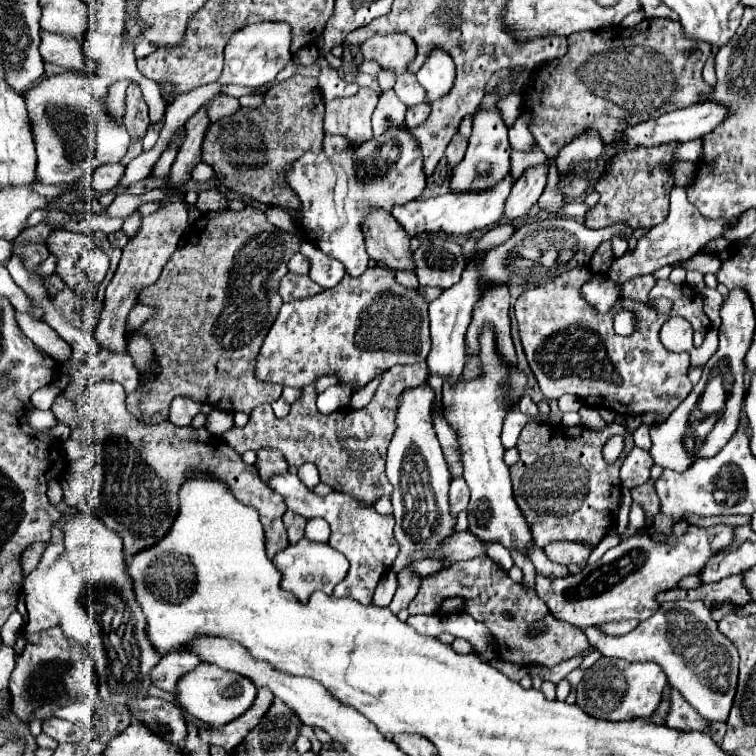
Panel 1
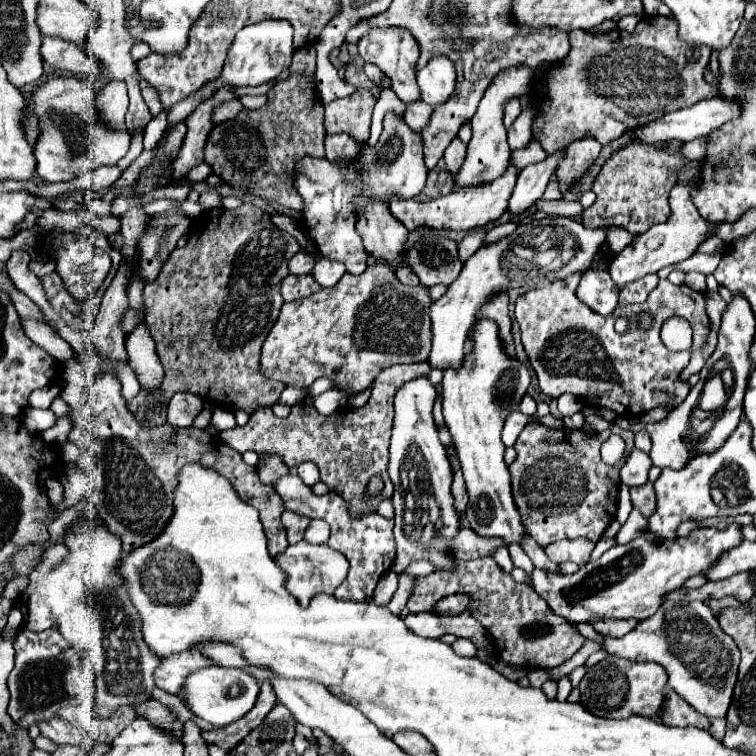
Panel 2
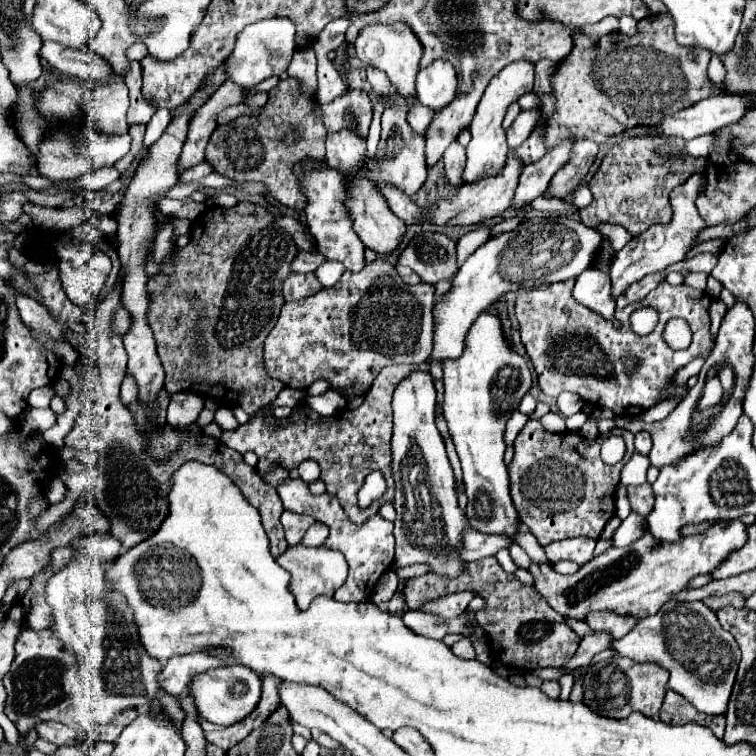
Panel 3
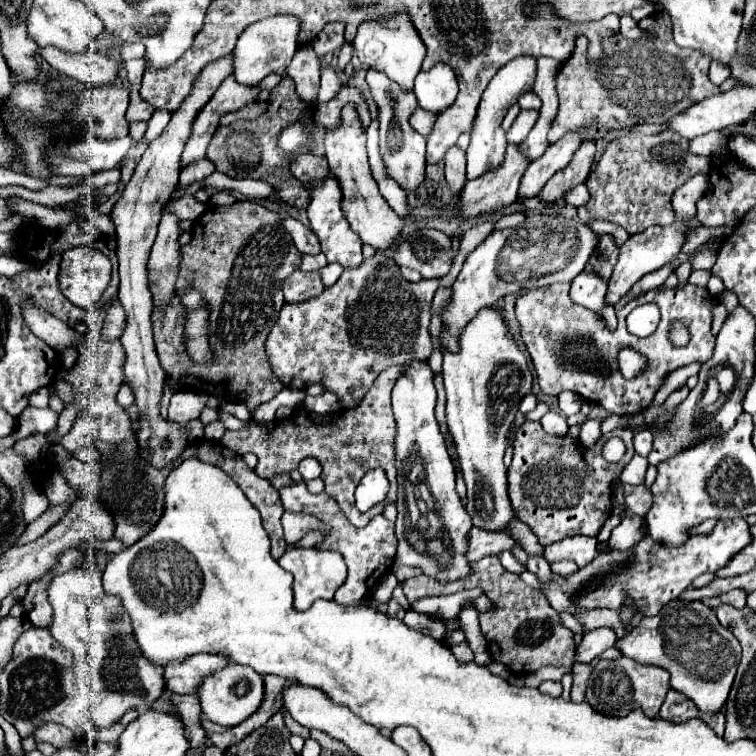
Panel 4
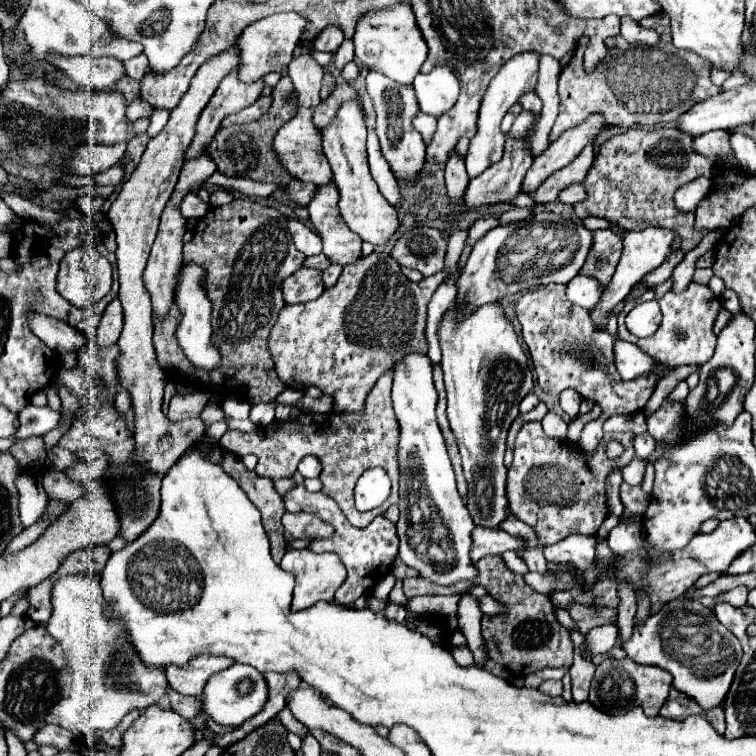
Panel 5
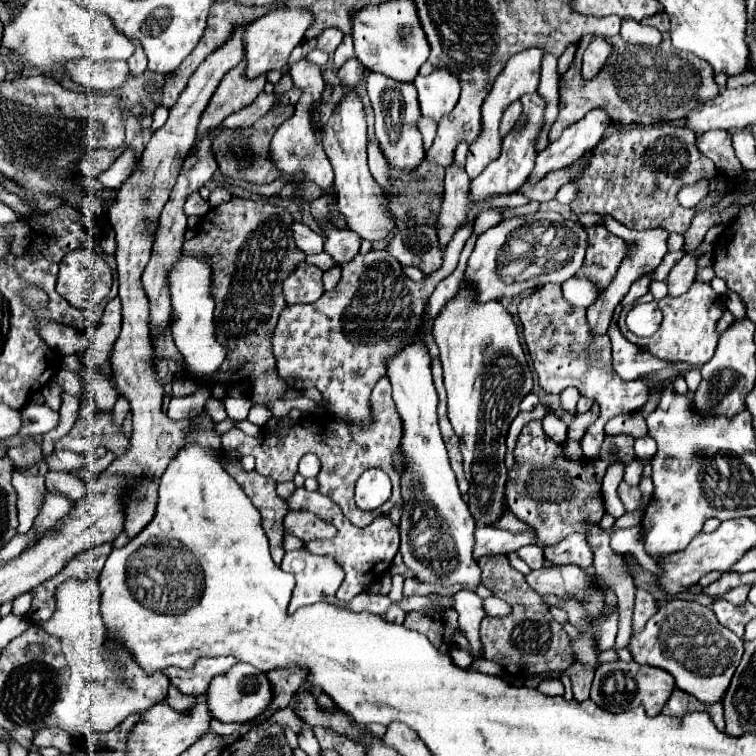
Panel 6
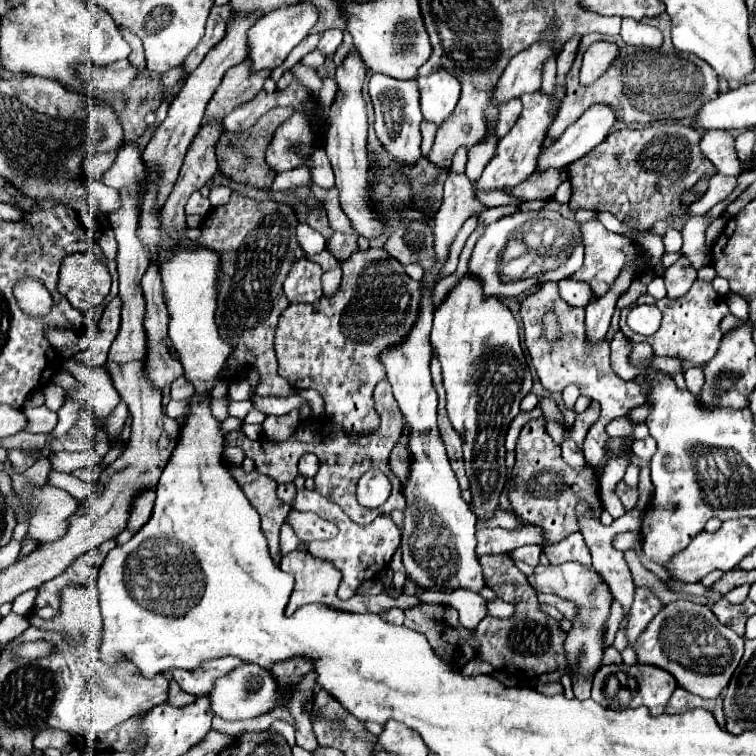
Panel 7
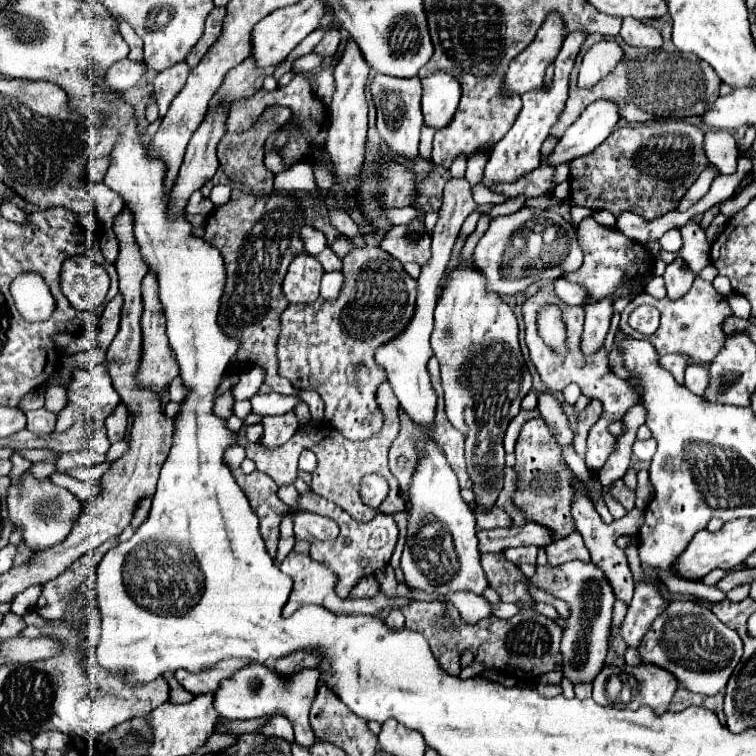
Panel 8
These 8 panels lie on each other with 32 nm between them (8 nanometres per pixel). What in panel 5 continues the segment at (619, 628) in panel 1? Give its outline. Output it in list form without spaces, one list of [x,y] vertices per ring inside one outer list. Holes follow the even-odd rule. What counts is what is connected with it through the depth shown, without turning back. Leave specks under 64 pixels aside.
[[[570,604],[566,610],[574,618],[574,624],[580,628],[582,634],[588,634],[590,628],[594,628],[594,626],[600,626],[600,624],[606,624],[606,622],[616,620],[616,610],[612,610],[612,608],[604,608],[602,612],[600,610],[594,610],[592,612],[592,610],[584,608],[584,606]]]

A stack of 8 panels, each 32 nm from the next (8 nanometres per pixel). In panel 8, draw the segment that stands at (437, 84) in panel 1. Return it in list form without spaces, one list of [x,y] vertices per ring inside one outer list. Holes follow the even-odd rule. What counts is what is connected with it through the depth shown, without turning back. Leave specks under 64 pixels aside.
[[[436,72],[428,78],[422,78],[422,114],[424,124],[440,130],[452,122],[460,102],[460,84],[446,72]]]

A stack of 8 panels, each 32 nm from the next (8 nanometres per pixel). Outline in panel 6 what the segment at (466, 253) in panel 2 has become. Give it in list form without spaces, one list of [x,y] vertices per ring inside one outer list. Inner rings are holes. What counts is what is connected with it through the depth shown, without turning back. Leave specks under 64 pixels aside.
[[[489,210],[480,213],[476,218],[473,233],[480,235],[488,228],[495,226],[502,220],[503,214],[504,210],[498,212],[496,210]]]

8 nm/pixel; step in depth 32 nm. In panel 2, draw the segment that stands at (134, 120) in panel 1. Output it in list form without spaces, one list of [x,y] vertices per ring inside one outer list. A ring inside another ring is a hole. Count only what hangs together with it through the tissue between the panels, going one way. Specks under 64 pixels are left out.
[[[134,76],[126,78],[126,86],[128,86],[128,96],[130,96],[130,108],[126,112],[126,126],[128,126],[128,132],[132,132],[138,126],[144,128],[150,122],[152,114],[150,114],[148,104],[142,98],[138,78],[134,78]]]

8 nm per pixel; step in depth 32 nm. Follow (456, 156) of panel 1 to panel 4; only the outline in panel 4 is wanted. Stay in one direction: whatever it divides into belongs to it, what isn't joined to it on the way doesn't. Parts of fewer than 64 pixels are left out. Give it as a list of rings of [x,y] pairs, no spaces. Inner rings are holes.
[[[452,146],[446,152],[444,162],[446,162],[446,182],[448,182],[448,188],[450,188],[452,196],[460,196],[464,184],[468,182],[468,178],[464,176],[464,172],[466,172],[466,156],[464,156],[464,152],[458,146]]]

